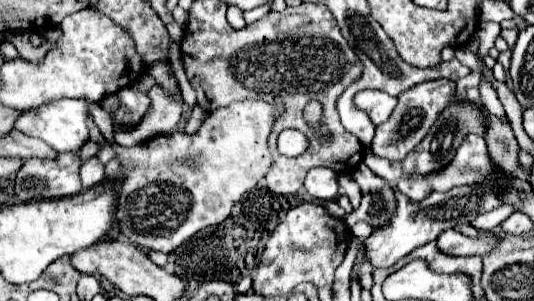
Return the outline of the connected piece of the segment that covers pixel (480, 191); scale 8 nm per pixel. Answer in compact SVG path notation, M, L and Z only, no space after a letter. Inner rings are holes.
M459 185L453 187L445 193L439 191L431 191L429 197L425 197L419 203L411 203L405 199L397 188L393 188L396 198L397 211L391 219L391 223L387 227L381 227L379 231L373 231L367 239L365 239L365 257L371 263L371 271L375 269L389 269L393 267L401 257L409 255L415 247L421 247L423 243L435 241L437 235L445 229L457 227L461 223L469 223L473 221L477 215L487 213L497 209L499 205L503 205L501 197L501 189L495 185Z

